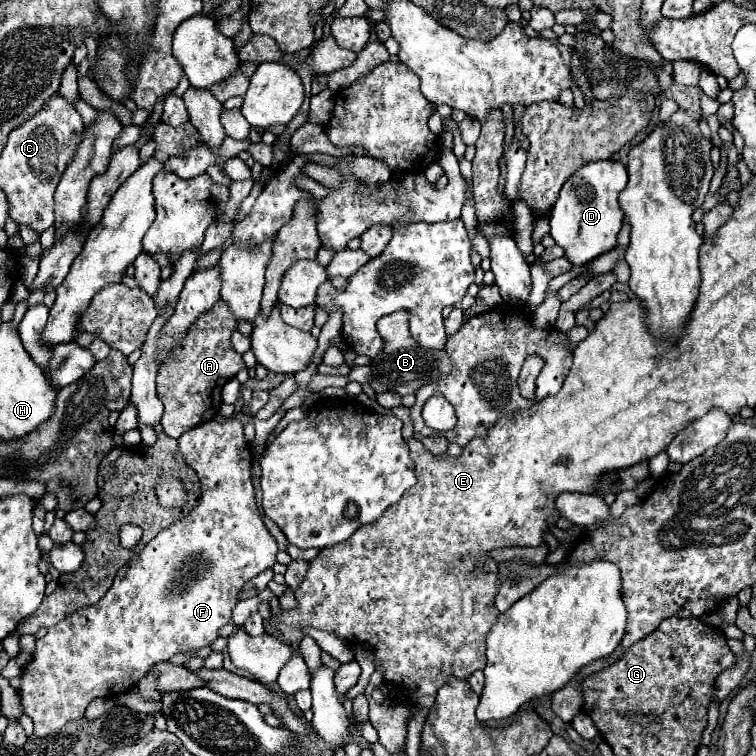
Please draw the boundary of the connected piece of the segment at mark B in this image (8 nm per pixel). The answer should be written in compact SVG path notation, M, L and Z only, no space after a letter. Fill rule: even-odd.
M396 311L392 315L386 315L378 321L378 333L384 341L388 341L386 351L382 351L376 359L372 359L370 365L364 367L352 367L346 375L348 381L356 381L360 385L372 383L372 389L376 393L394 391L398 395L410 395L416 393L420 387L428 383L436 383L440 377L446 377L452 371L452 361L446 351L430 351L420 347L408 329L408 313Z

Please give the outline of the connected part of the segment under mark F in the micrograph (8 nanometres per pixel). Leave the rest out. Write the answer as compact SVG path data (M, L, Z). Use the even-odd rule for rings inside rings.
M238 419L202 423L186 431L178 439L178 447L186 463L200 477L200 505L158 533L140 555L134 555L120 573L116 573L114 585L96 605L78 609L48 629L42 639L36 639L36 651L22 671L22 685L18 689L24 713L34 721L36 737L60 731L68 721L82 719L92 699L116 697L130 691L156 663L170 661L176 653L198 651L212 645L218 639L218 631L232 621L232 609L238 603L238 593L244 583L276 563L278 545L266 529L254 501L250 477L252 449L244 439L242 423Z

